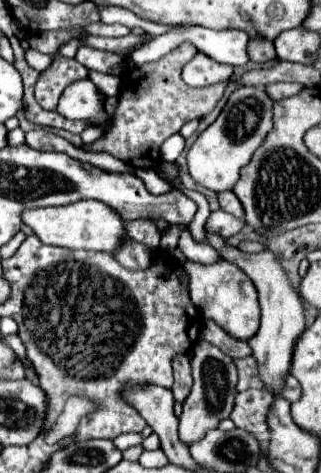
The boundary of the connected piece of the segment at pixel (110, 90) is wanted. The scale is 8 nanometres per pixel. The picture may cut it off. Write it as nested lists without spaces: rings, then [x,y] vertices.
[[[89,72],[91,82],[105,94],[105,96],[117,96],[119,88],[121,88],[121,78],[119,76],[111,76],[111,74],[99,74],[99,72]]]

